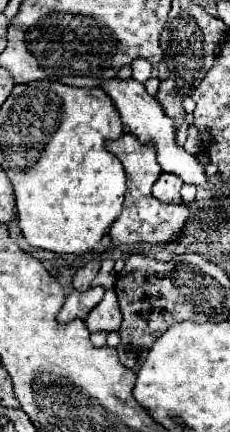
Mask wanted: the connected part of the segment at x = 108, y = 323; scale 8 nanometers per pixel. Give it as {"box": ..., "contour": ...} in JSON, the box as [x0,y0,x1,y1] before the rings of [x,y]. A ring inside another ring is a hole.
{"box":[86,290,122,332],"contour":[[[106,290],[102,302],[98,306],[94,306],[90,310],[90,314],[86,316],[86,326],[92,332],[94,330],[112,332],[112,330],[120,328],[120,322],[122,322],[122,312],[120,312],[116,294],[114,294],[114,290]]]}

